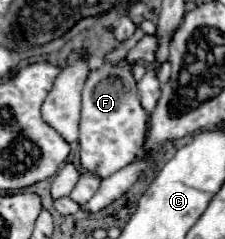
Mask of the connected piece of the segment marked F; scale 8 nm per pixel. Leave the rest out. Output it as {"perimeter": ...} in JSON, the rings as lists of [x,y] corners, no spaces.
{"perimeter":[[[127,59],[119,63],[101,63],[93,69],[83,87],[79,153],[81,167],[97,177],[109,177],[131,163],[145,141],[145,109],[139,101],[133,65]]]}

